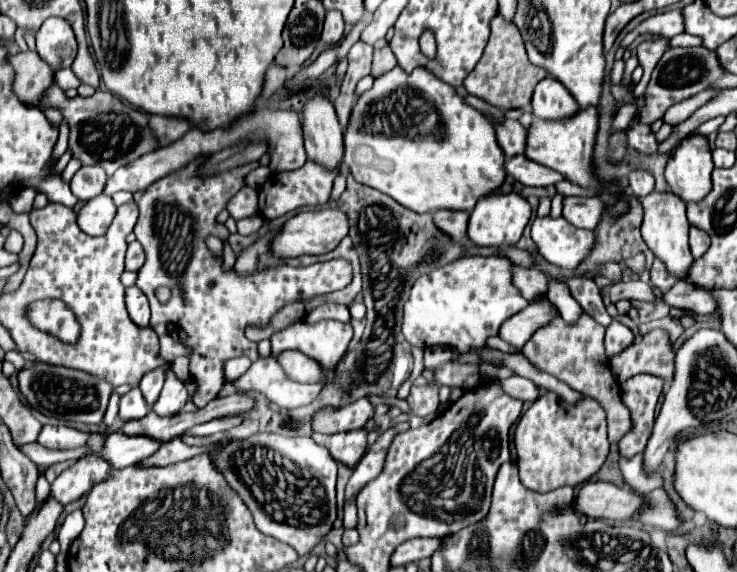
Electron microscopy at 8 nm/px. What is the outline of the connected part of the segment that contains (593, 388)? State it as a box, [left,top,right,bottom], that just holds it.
[522,312,632,444]

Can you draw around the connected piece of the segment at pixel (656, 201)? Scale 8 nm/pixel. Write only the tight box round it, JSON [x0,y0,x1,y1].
[642,192,694,280]

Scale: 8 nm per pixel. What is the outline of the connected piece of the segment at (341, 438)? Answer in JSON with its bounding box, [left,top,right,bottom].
[312,428,368,470]

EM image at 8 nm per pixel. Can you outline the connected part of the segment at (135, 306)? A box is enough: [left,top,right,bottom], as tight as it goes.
[126,286,150,326]

